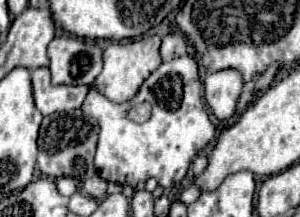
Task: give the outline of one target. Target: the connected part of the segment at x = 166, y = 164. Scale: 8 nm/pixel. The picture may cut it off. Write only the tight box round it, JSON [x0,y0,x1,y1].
[82,54,216,188]

